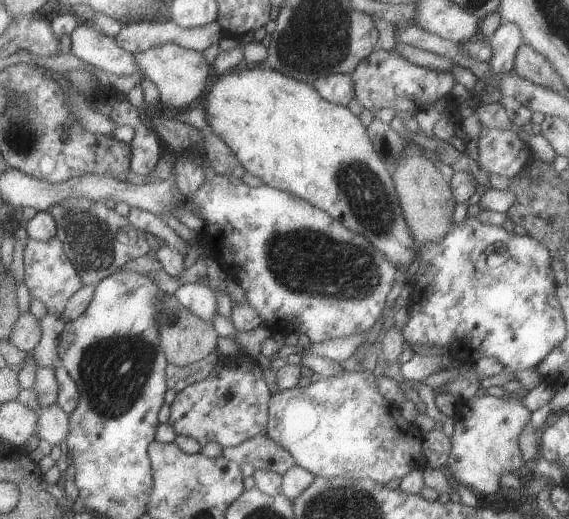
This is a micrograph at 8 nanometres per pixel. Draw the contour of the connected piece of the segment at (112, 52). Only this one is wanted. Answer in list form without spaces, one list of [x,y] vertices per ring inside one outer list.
[[[83,21],[78,24],[71,35],[73,38],[73,53],[78,58],[88,62],[88,64],[118,76],[128,76],[132,73],[136,74],[136,72],[141,74],[135,54],[124,50],[114,37],[108,36],[108,34],[105,34],[98,26],[91,22]]]

